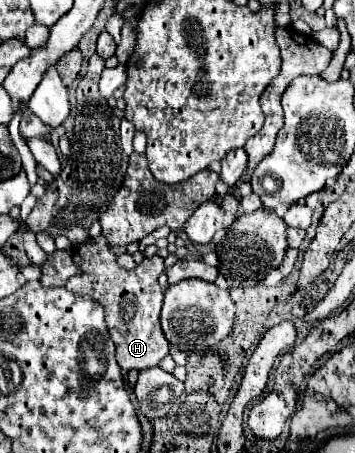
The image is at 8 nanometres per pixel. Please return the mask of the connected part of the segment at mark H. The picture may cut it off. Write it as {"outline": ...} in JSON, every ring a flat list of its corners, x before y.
{"outline":[[89,237,85,243,81,243,81,247,73,251,73,261,81,267,83,275,71,277,65,287,77,295,89,295,105,309,105,323,117,349,119,367,123,371,143,371,157,365,169,353,169,343,159,327,163,289,159,287,157,277,165,269,163,259,151,257,141,261,139,267,125,271,117,265,113,251,105,243,105,237]]}

